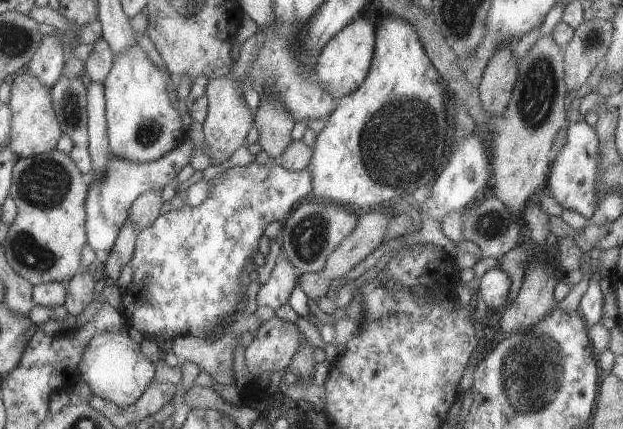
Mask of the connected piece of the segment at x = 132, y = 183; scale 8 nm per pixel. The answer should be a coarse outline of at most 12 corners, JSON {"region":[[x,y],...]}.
{"region":[[194,144],[156,161],[110,155],[87,177],[87,244],[108,261],[134,200],[163,191]]}

